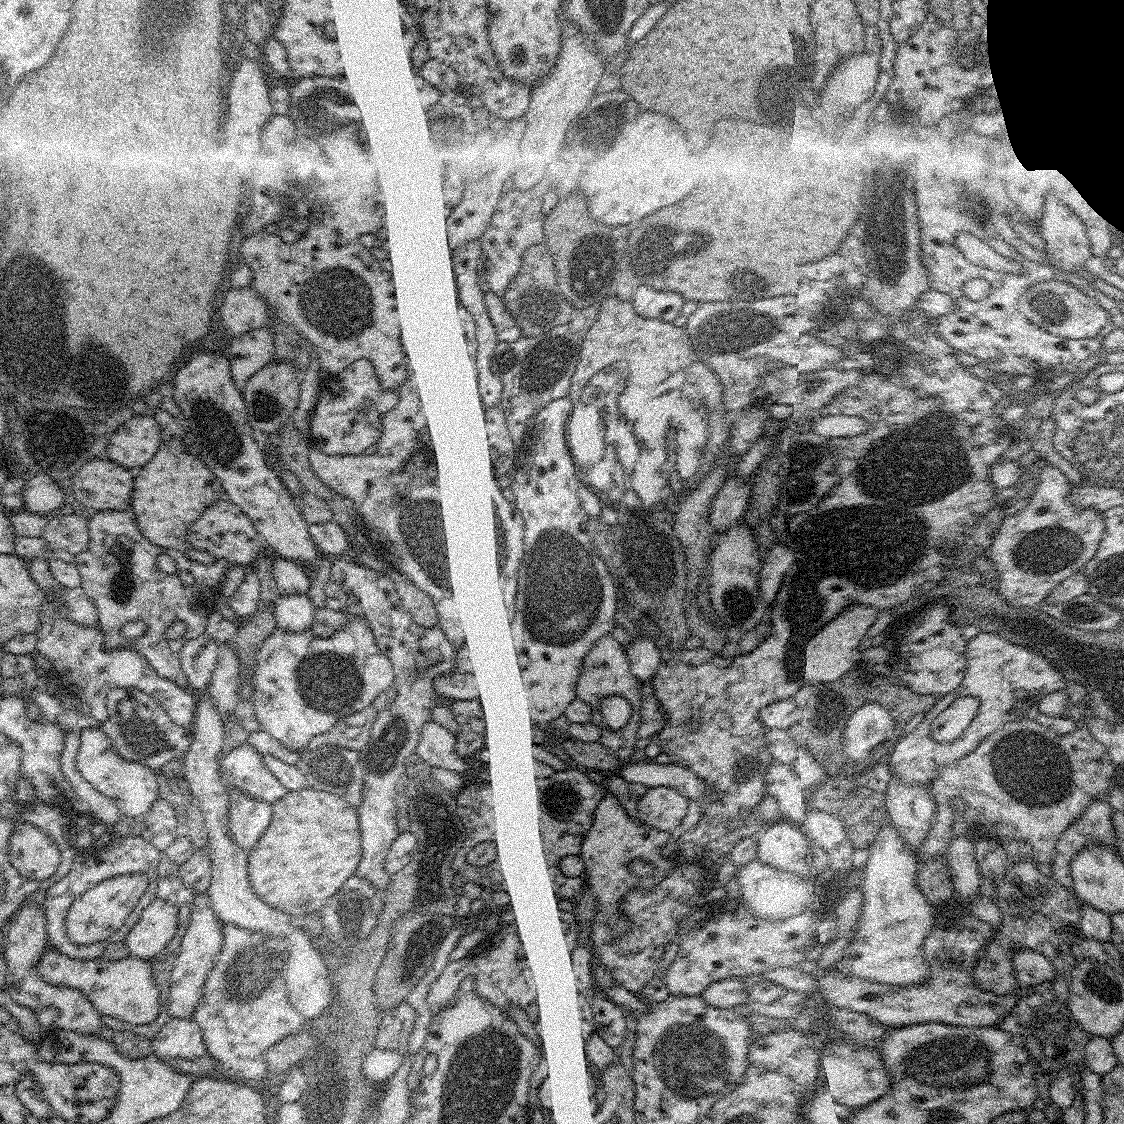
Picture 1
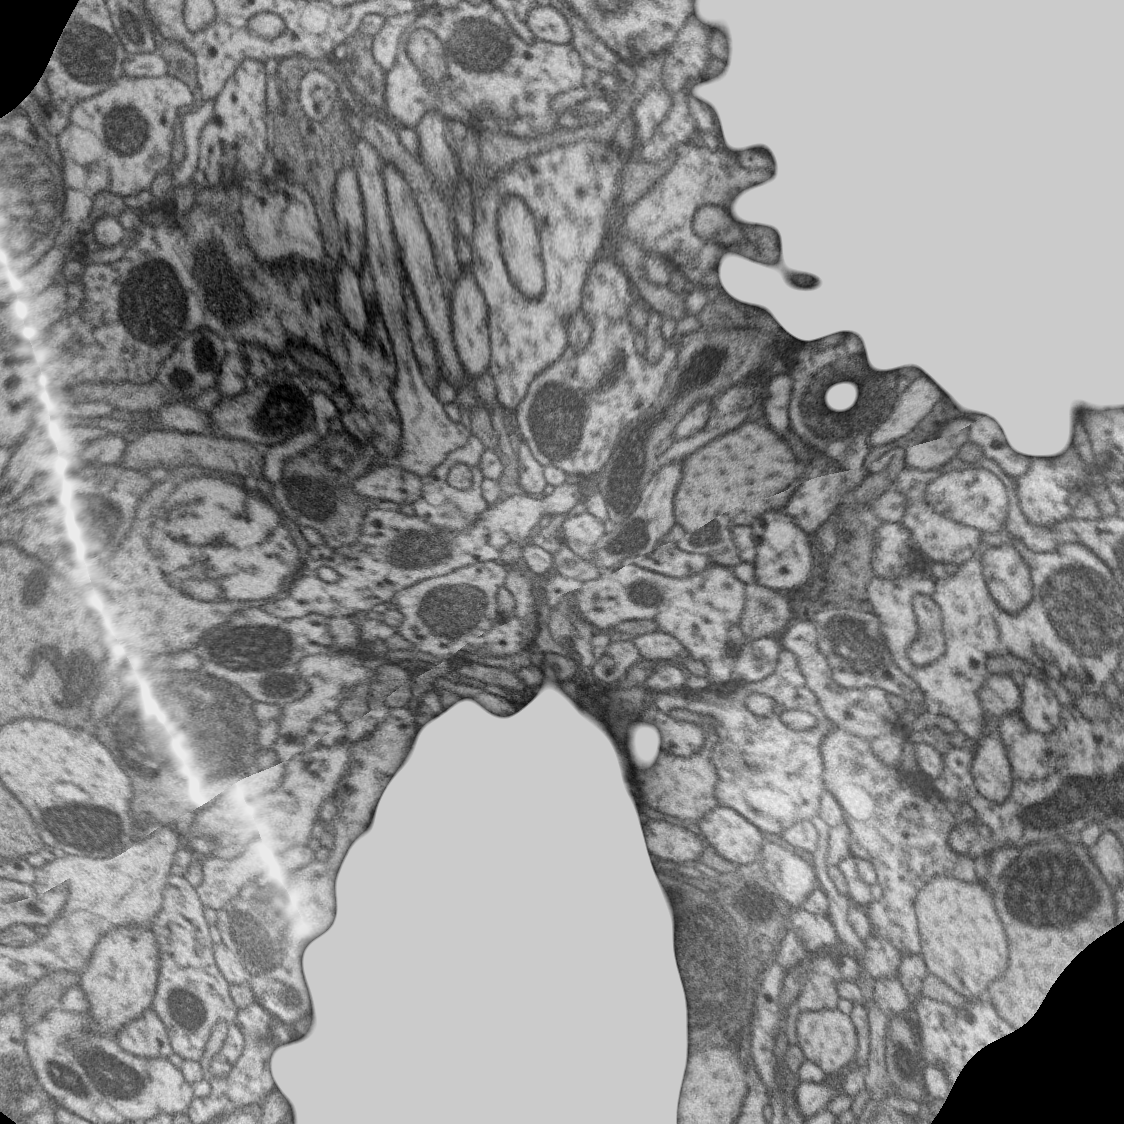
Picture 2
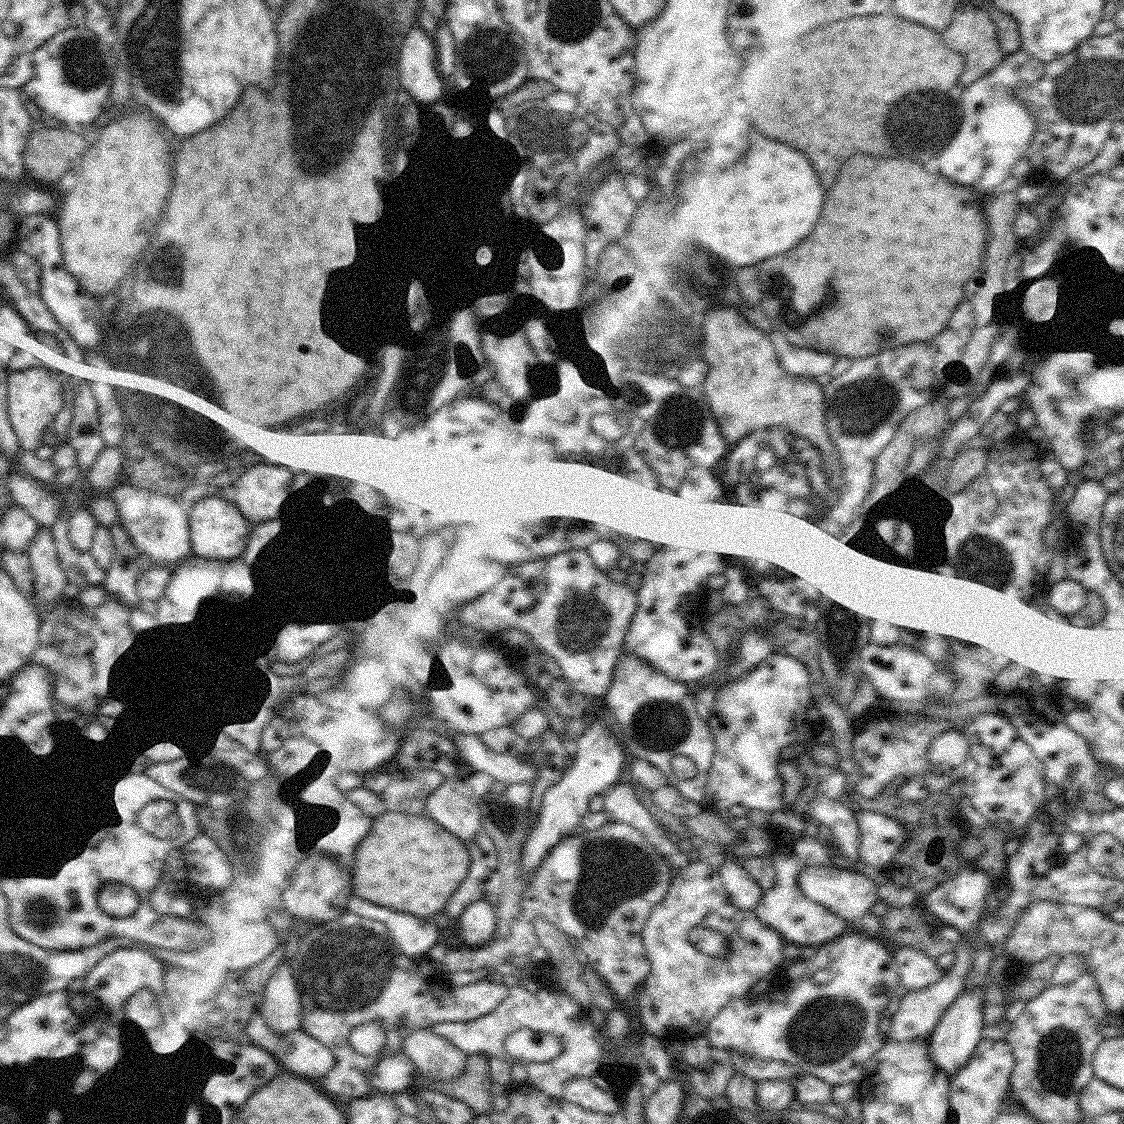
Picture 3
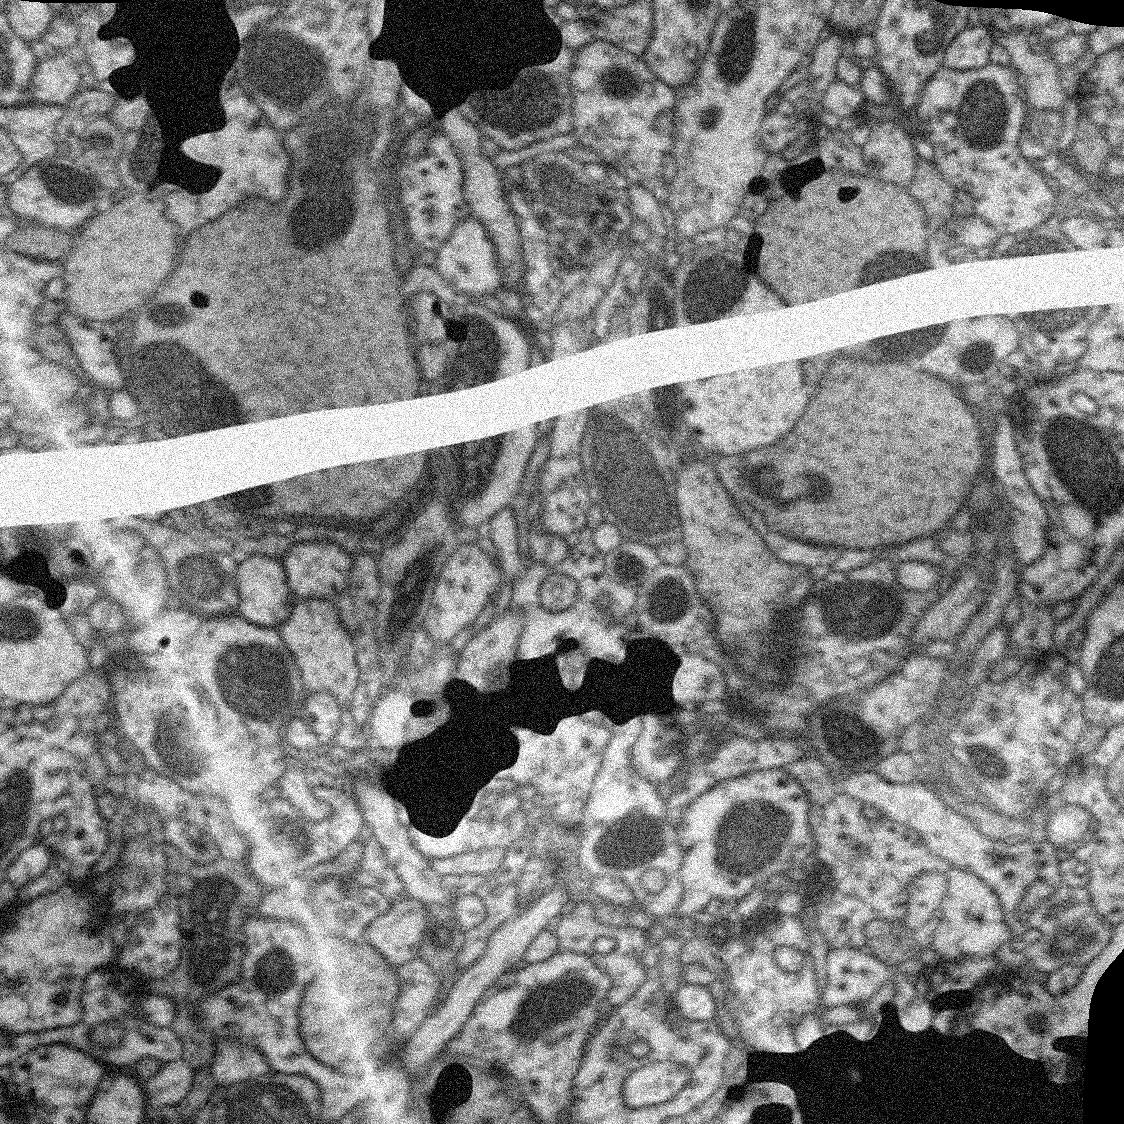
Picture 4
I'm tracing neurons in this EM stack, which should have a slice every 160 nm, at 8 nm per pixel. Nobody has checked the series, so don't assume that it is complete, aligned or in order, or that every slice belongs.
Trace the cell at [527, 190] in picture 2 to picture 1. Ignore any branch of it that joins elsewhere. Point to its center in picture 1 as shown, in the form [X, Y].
[615, 841]

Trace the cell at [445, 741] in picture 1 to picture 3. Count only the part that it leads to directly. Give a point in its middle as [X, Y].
[508, 769]

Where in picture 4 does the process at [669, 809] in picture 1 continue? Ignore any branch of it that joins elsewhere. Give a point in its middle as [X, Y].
[695, 1003]

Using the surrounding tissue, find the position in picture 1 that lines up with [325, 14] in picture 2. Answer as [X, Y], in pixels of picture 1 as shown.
[917, 791]

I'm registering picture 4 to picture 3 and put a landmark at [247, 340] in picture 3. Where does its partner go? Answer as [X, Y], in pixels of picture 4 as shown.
[273, 359]

